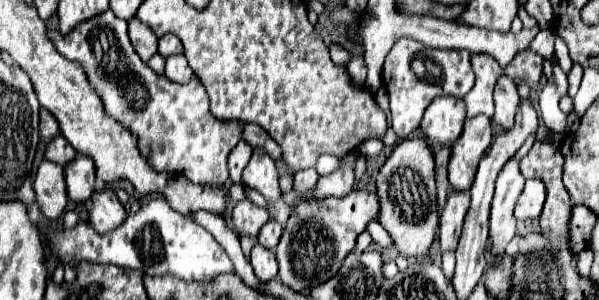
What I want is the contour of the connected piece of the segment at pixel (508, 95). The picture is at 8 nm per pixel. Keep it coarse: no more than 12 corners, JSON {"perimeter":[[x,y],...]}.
{"perimeter":[[510,78],[494,88],[492,120],[504,130],[514,126],[520,96]]}

